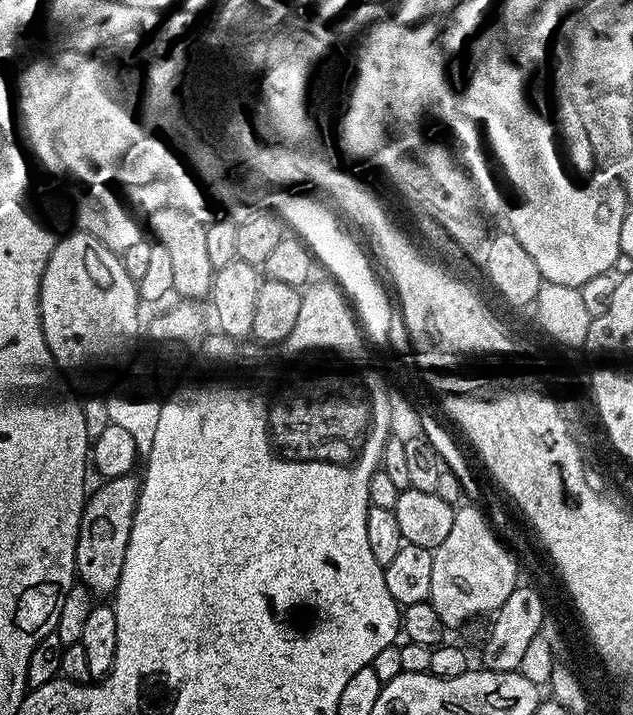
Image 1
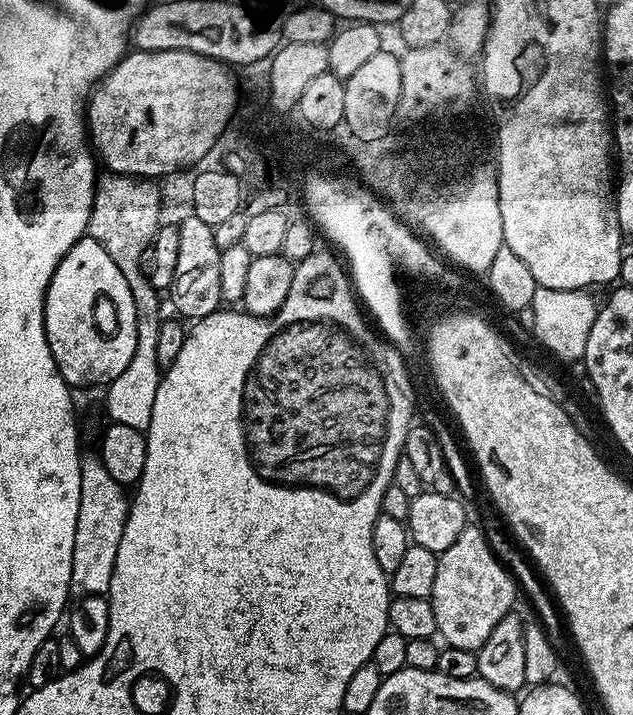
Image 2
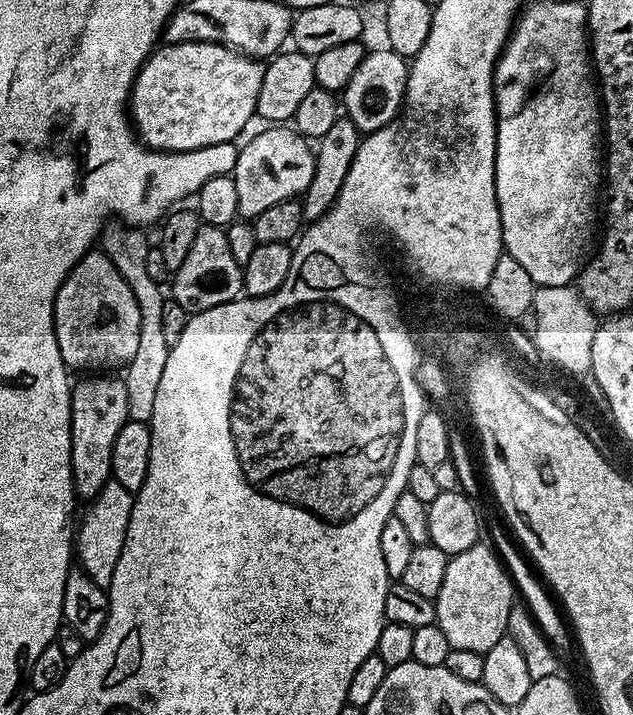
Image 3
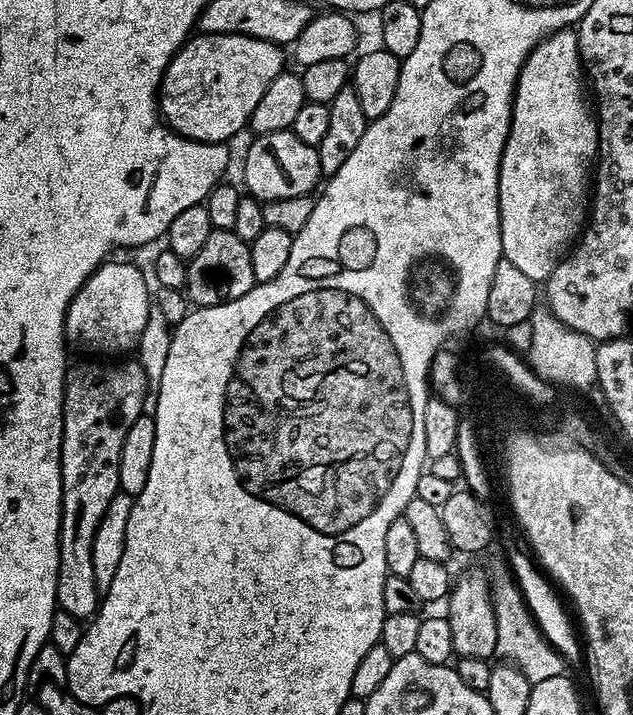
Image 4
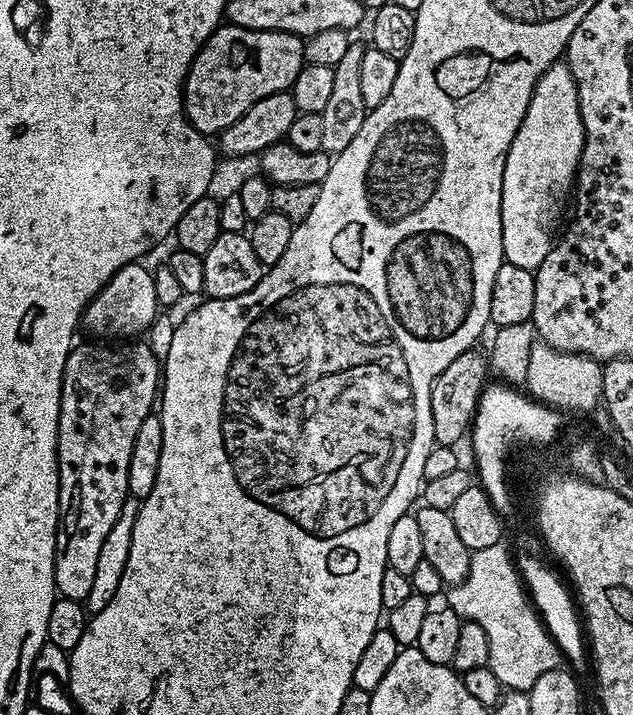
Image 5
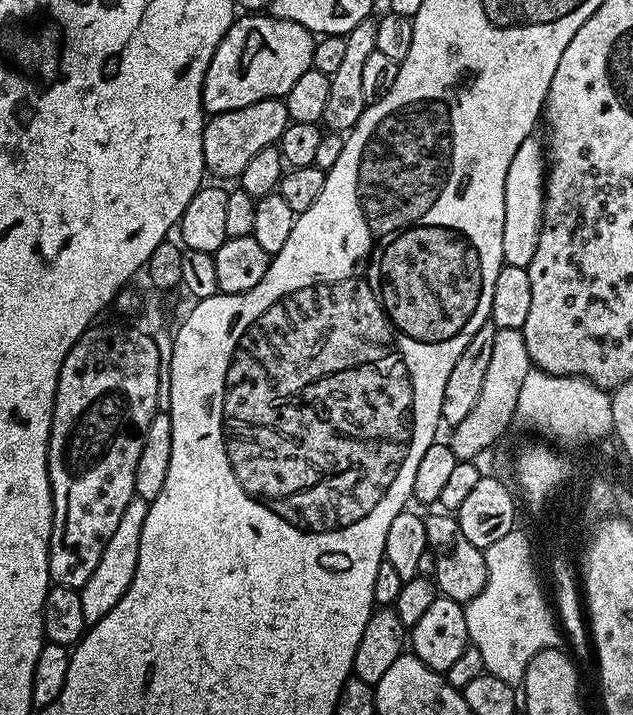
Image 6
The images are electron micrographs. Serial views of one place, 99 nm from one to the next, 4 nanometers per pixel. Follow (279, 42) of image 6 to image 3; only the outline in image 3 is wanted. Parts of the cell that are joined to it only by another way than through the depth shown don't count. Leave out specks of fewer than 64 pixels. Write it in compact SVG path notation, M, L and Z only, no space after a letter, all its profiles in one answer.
M182 42L181 44L165 43L157 47L148 61L140 67L140 73L132 84L132 95L130 97L130 119L135 127L136 134L140 140L154 149L155 152L193 152L199 148L215 148L222 144L235 141L241 130L250 121L252 115L256 114L256 103L258 102L258 90L262 90L262 78L264 77L264 64L259 59L246 56L235 48L227 48L225 44L211 44L210 42Z

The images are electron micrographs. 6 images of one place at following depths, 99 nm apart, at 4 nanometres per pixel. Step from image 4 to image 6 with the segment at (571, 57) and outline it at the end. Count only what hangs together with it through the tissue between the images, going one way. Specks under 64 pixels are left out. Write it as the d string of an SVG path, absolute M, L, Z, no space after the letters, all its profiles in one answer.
M529 138L518 146L518 154L506 170L504 191L504 221L502 222L502 254L504 263L527 268L538 250L540 227L544 224L544 186L546 183L546 148L536 138Z

